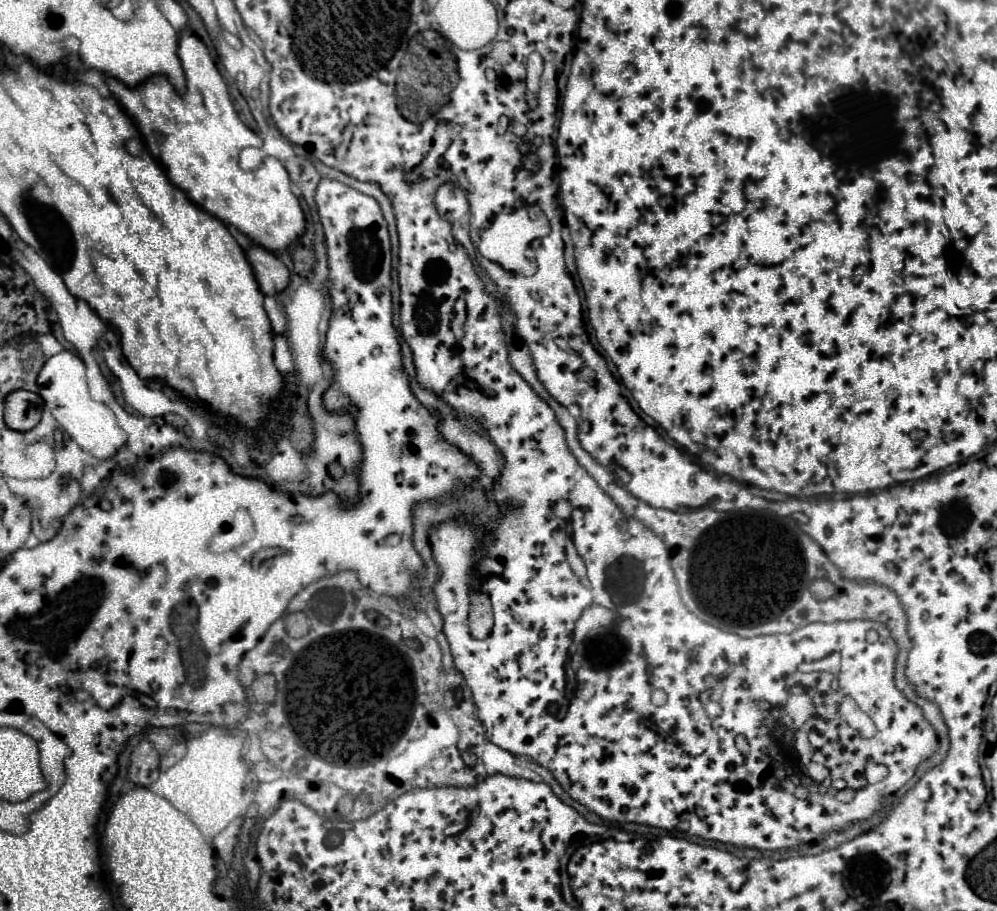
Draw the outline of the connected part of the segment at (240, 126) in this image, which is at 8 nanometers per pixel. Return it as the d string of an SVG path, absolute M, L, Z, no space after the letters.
M184 28L180 32L178 56L182 60L182 68L184 68L186 77L184 94L178 94L176 88L168 82L168 78L162 74L152 76L134 88L126 86L124 82L120 82L116 78L106 78L106 84L112 92L112 96L116 100L120 100L126 114L136 118L136 124L138 124L140 132L144 134L148 150L158 160L158 164L164 166L164 172L174 182L174 186L184 190L188 194L188 198L194 204L198 204L202 210L210 212L218 220L234 224L254 244L260 244L270 252L286 250L304 232L304 226L306 226L300 202L290 190L290 178L288 178L286 168L282 166L280 160L276 160L272 156L265 156L261 150L264 140L260 138L261 135L258 136L258 127L257 131L250 130L238 118L234 104L230 100L228 88L210 56L206 44L190 28Z

